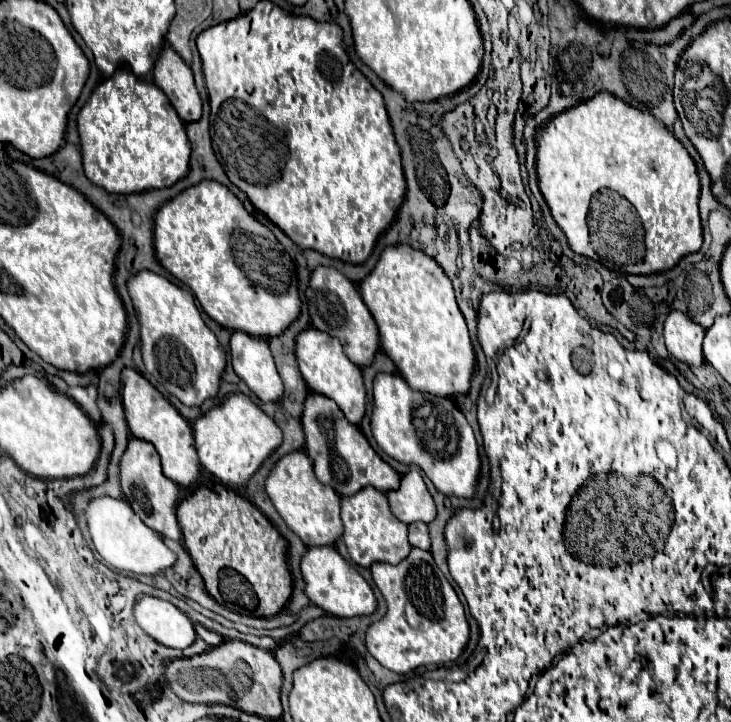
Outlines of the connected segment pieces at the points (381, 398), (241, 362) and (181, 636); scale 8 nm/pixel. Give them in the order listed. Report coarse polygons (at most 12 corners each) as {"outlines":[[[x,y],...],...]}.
{"outlines":[[[374,378],[372,434],[390,458],[470,498],[474,432],[452,398]],[[230,338],[234,372],[262,402],[284,388],[268,344]],[[142,596],[134,618],[164,646],[188,648],[192,620],[166,600]]]}

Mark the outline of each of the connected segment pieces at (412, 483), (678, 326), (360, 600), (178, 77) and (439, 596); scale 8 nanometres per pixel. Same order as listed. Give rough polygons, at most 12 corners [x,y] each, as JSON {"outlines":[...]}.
{"outlines":[[[418,470],[386,492],[390,510],[406,524],[432,522],[434,500]],[[678,310],[664,322],[664,340],[674,358],[704,364],[704,328]],[[334,546],[302,556],[304,592],[338,618],[372,614],[368,582]],[[170,46],[154,82],[184,122],[200,120],[192,70]],[[432,554],[370,570],[388,610],[368,652],[398,674],[454,662],[468,642]]]}

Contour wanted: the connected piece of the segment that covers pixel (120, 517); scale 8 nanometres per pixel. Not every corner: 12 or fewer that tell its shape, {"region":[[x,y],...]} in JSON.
{"region":[[126,500],[86,508],[96,552],[132,574],[162,574],[176,554]]}

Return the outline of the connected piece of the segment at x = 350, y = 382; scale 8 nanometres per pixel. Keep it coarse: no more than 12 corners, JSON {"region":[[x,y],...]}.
{"region":[[296,336],[308,388],[332,398],[350,424],[366,412],[362,372],[338,338]]}

